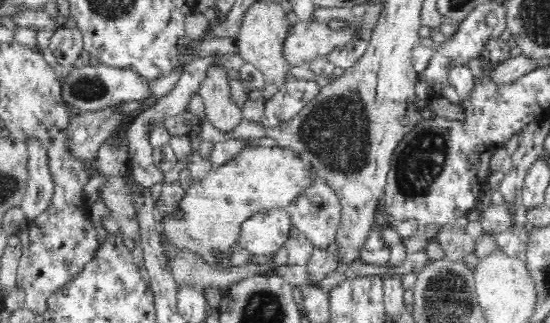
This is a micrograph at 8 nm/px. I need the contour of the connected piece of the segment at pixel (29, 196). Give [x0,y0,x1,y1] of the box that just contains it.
[19,136,55,221]

